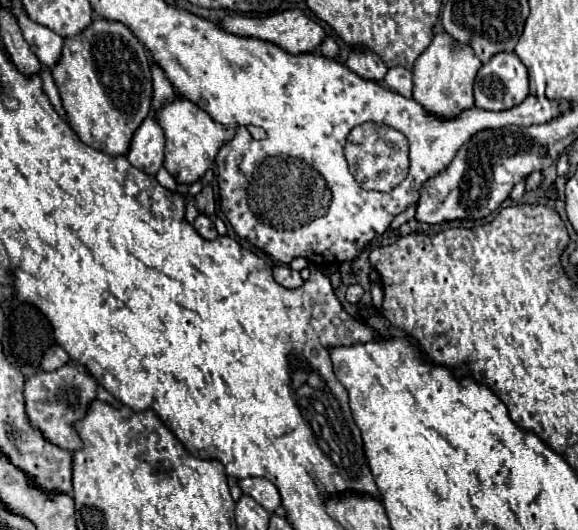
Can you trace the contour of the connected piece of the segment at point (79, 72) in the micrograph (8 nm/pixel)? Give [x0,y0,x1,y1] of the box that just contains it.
[52,18,152,156]

